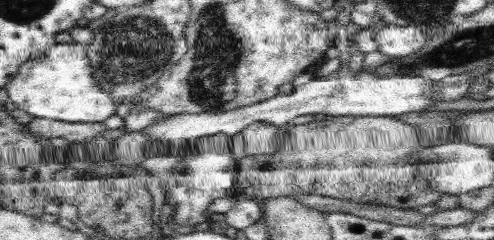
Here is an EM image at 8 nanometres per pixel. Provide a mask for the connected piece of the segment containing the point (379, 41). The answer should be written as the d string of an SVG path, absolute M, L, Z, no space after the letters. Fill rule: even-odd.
M378 19L371 24L372 39L376 51L383 57L406 58L416 54L427 45L427 36L414 26L379 24Z

